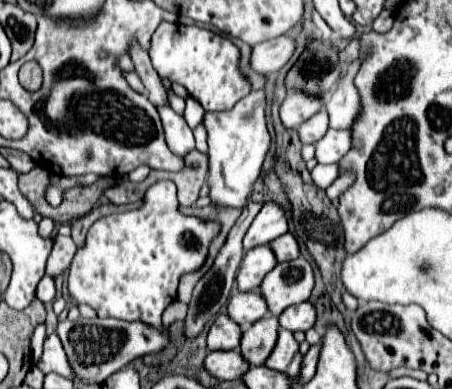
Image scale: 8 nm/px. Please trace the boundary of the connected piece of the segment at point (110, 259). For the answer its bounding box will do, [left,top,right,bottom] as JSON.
[68,180,220,330]

